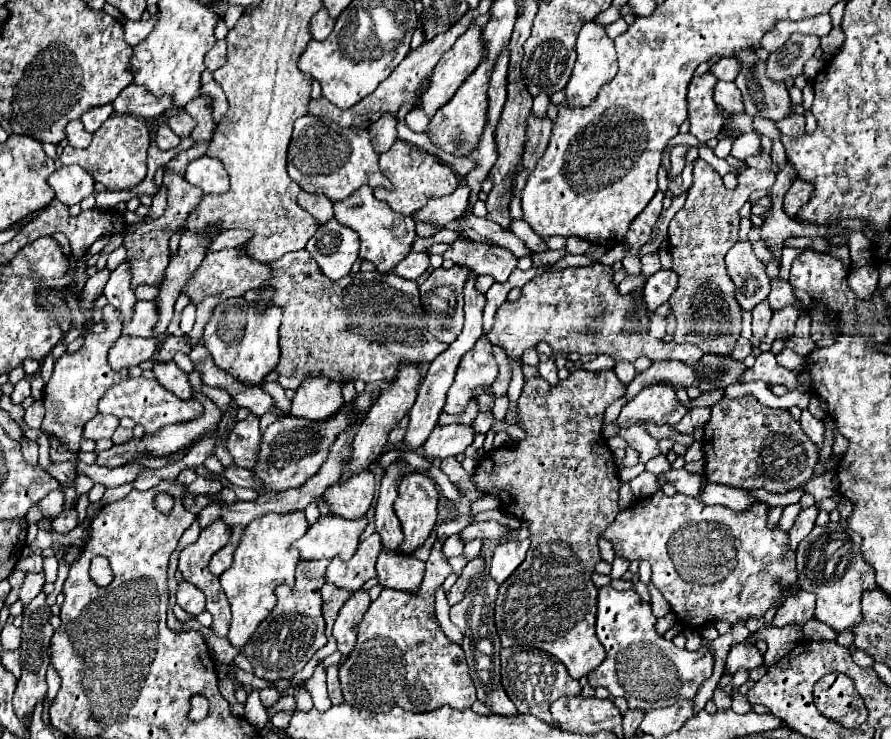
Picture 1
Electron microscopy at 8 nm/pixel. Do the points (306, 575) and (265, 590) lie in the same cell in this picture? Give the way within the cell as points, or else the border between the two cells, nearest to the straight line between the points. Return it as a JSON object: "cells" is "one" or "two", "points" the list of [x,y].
{"cells":"two","points":[[257,629],[277,605],[278,598],[275,594],[275,588],[280,585],[294,587],[297,564],[299,564],[300,559]]}

